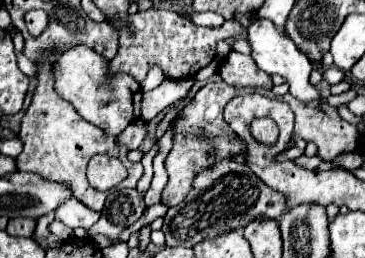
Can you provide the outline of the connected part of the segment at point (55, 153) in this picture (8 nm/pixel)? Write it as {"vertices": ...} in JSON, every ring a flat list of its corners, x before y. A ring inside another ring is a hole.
{"vertices":[[37,66,37,68,39,68,39,84,37,84,35,96,31,100,31,106,25,112,25,118,23,118,21,130,19,130,19,138,23,140,25,146,23,146,23,152,17,156,17,168,29,170,29,172,39,172,47,180,69,182,73,194,79,202,83,202,85,206,89,206,93,210,101,210,105,204,107,192,99,192,89,186,87,176,85,176,87,162,95,154,111,154,111,156,119,158,129,174,127,188,137,186,137,180,143,176,143,166,139,162,131,164,127,160,127,148,115,144,115,136,103,134,97,126,83,120,77,114,77,110,73,106,69,106,69,102,65,102,63,98,57,96,57,92,53,88,53,78,47,72,49,68,41,68,41,66]]}

